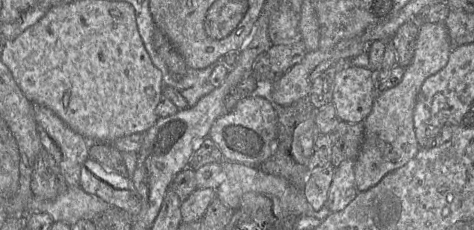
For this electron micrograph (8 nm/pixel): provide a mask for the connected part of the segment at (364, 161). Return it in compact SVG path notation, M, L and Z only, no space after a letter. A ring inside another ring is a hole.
M443 23L421 24L411 63L405 68L401 82L378 92L370 114L363 121L364 138L354 160L355 183L358 191L375 186L386 174L404 166L420 150L416 139L413 112L423 82L443 69L452 52L448 30Z

